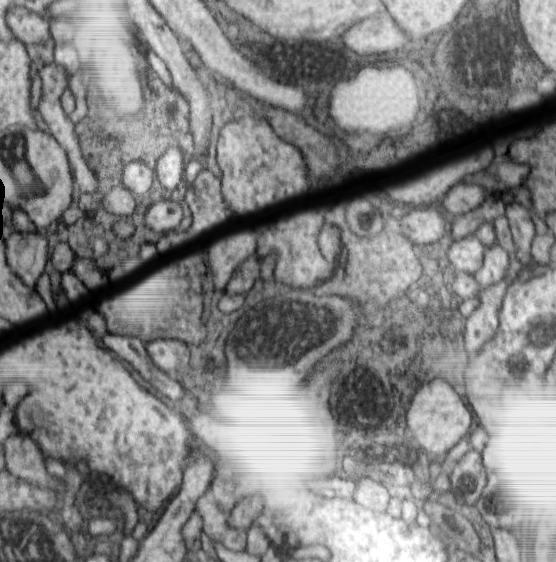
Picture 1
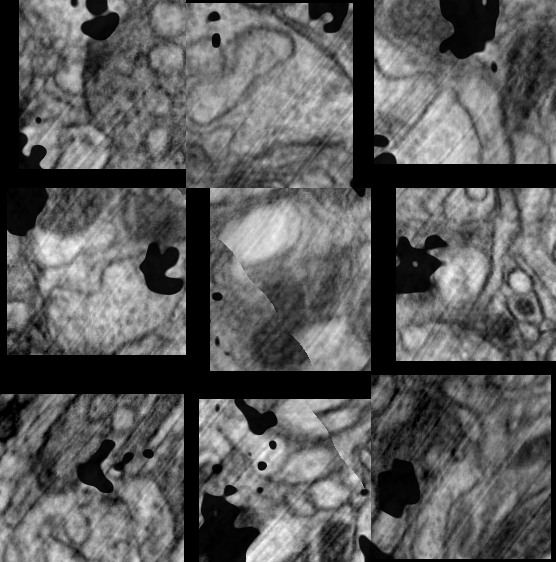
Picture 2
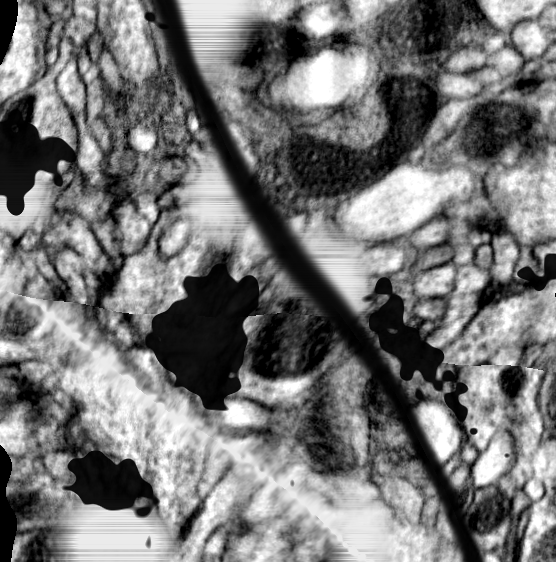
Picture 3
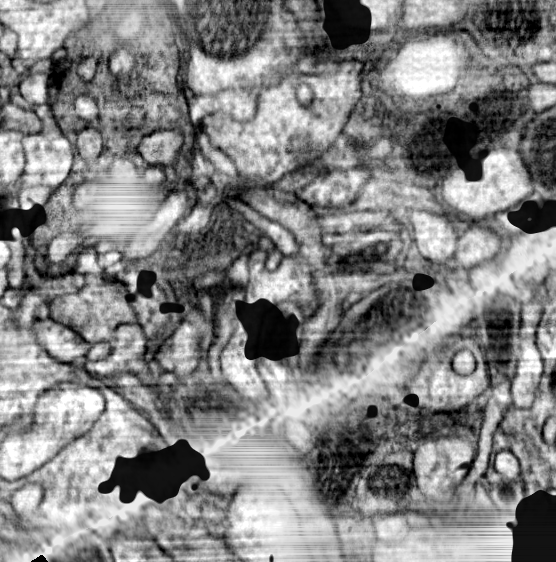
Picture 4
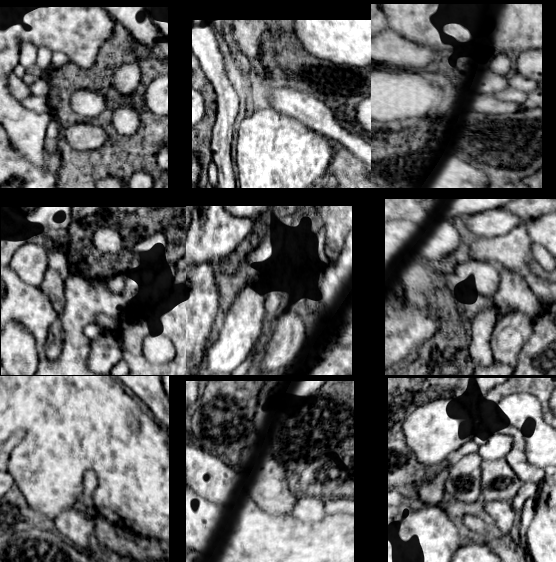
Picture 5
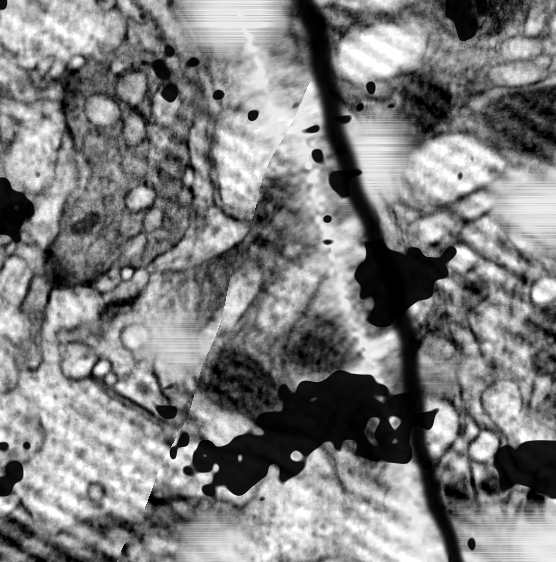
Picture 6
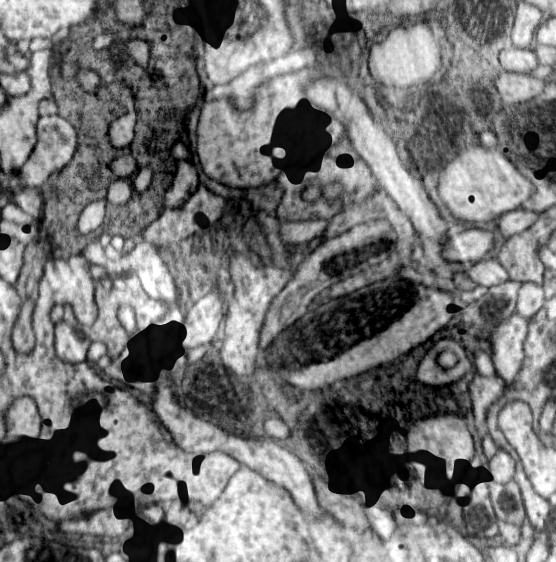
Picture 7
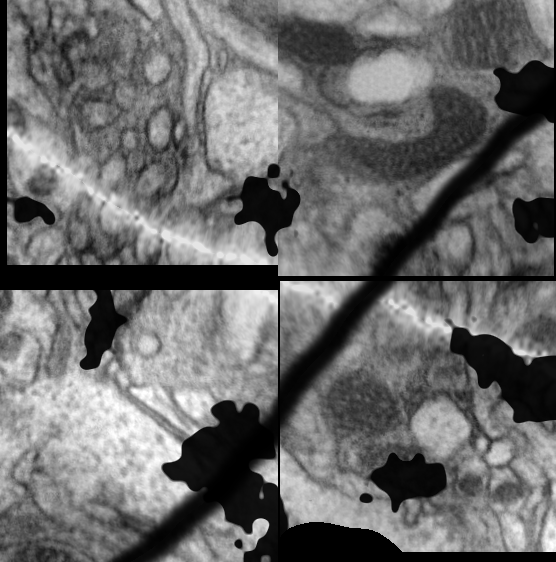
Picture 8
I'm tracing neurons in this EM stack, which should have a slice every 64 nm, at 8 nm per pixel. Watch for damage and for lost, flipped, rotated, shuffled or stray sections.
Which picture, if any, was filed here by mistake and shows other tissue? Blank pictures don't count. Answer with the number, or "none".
none

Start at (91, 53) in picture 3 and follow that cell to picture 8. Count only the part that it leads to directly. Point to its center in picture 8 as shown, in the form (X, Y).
(68, 92)

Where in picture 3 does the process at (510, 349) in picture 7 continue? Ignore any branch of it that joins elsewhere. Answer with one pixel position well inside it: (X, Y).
(472, 280)

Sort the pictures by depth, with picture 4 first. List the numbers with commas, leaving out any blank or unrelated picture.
4, 2, 7, 6, 5, 8, 1, 3

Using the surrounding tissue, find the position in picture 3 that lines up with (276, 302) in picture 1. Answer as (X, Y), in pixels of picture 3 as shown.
(286, 300)

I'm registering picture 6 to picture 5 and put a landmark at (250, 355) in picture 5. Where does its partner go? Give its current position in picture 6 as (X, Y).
(259, 301)

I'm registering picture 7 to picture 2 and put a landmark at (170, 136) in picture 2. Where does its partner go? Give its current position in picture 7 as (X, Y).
(133, 126)

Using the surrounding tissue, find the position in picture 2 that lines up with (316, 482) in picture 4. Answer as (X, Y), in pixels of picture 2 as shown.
(501, 102)

